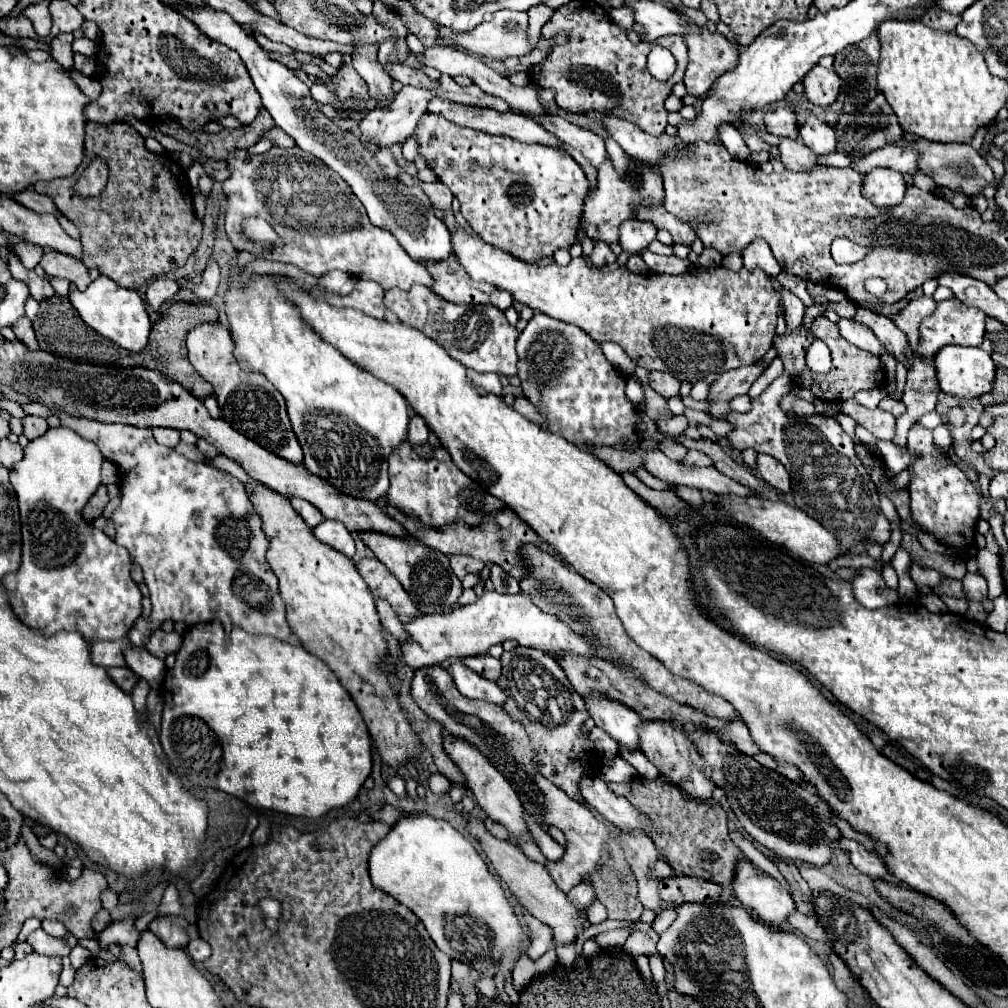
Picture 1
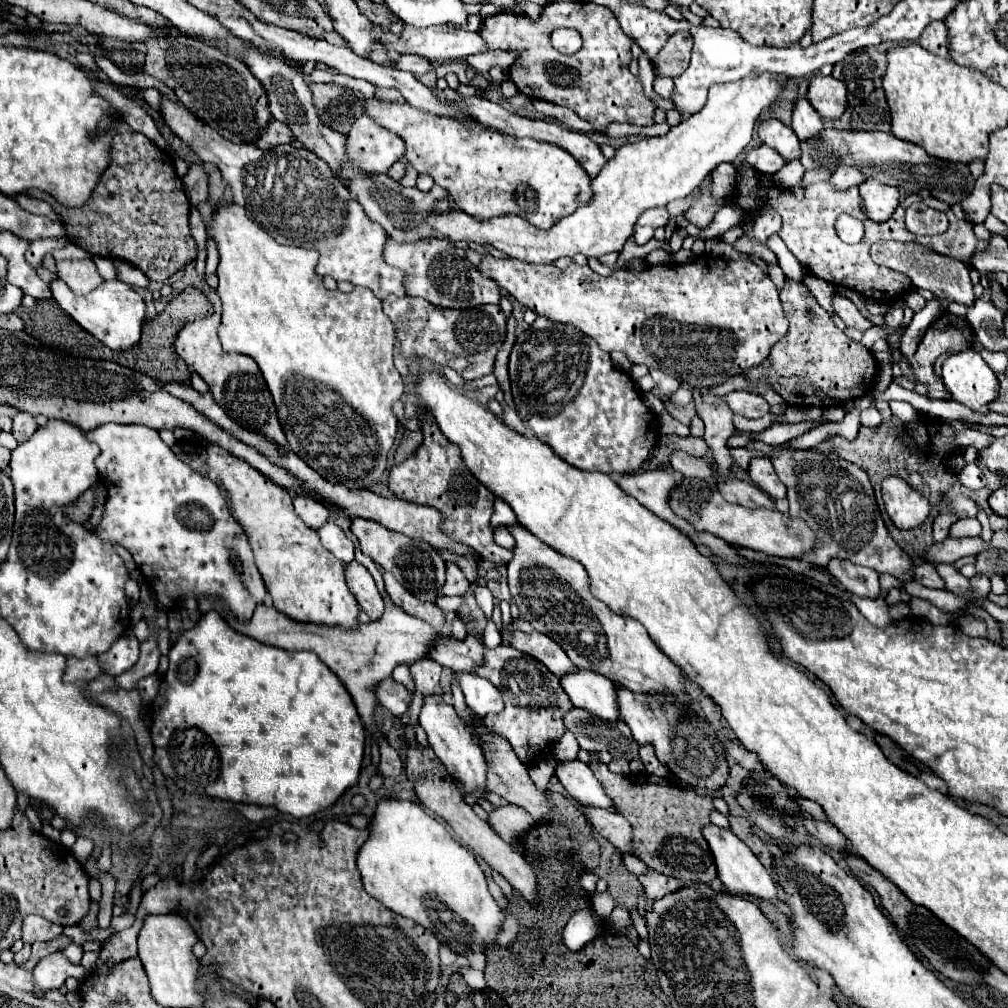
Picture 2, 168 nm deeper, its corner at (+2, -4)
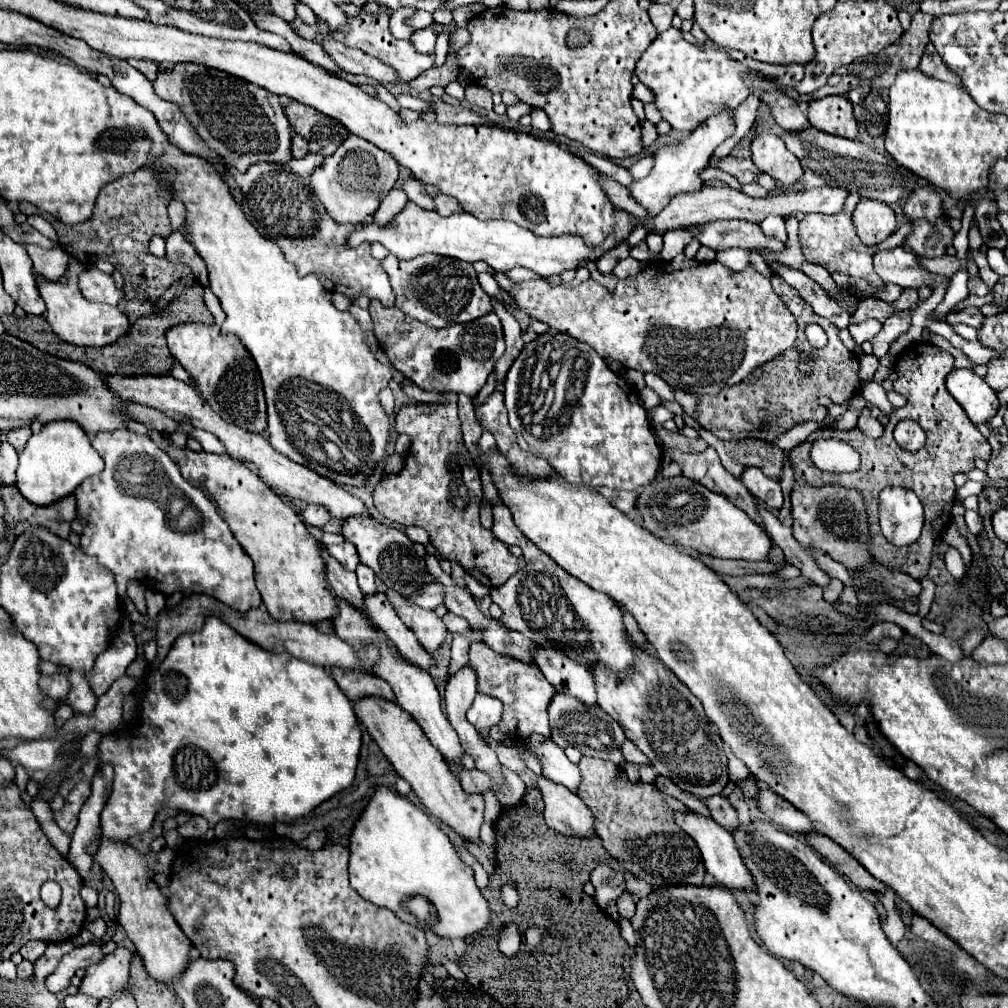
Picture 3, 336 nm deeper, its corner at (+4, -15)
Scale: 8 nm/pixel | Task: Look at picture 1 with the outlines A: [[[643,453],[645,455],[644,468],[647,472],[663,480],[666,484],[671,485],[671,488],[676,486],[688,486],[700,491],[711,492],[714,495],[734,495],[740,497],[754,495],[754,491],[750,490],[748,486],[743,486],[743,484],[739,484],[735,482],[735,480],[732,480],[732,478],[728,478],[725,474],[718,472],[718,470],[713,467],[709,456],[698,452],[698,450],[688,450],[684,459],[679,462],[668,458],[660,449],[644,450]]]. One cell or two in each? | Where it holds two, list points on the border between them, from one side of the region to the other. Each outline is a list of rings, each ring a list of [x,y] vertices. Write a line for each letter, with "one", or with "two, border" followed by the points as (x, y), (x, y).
A: two, border (679, 463), (691, 466), (712, 466)

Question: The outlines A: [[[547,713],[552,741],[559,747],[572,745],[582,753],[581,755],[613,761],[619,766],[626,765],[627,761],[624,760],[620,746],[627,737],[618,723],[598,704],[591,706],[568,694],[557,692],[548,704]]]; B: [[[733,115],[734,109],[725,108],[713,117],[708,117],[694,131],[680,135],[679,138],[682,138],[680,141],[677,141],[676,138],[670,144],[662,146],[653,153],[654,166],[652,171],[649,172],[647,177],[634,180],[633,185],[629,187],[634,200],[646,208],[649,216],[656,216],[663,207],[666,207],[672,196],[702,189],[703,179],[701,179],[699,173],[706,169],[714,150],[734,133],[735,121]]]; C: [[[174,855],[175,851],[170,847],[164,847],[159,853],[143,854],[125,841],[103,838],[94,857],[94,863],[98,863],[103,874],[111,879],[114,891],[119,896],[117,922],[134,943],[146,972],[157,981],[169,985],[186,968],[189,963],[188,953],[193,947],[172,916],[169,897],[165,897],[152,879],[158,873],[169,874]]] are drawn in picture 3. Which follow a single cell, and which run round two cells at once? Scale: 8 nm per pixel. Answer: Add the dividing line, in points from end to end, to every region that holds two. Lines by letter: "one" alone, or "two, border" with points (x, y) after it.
A: one
B: one
C: one

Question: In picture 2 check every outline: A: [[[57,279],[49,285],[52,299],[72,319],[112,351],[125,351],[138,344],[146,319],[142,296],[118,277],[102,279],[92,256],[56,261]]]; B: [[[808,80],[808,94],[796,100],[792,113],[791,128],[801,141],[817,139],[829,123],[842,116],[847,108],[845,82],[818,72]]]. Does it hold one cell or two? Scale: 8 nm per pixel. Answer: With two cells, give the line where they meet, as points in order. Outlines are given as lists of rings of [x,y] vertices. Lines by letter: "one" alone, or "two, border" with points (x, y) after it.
A: two, border (57, 279), (61, 279), (77, 294), (89, 292), (103, 280)
B: two, border (806, 97), (807, 101), (819, 115), (829, 122)

